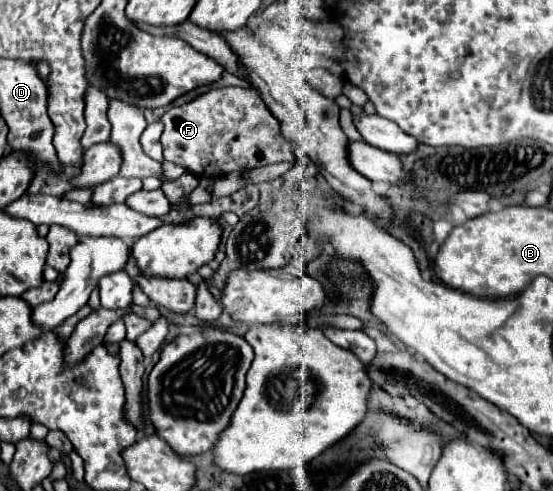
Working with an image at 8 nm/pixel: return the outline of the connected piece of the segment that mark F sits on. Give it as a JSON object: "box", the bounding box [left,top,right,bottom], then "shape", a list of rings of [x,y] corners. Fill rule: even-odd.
{"box":[161,87,295,177],"shape":[[[255,87],[211,89],[185,105],[171,107],[161,117],[161,121],[165,125],[165,131],[161,135],[165,159],[189,169],[191,173],[195,173],[199,177],[219,177],[219,175],[225,175],[225,173],[231,173],[231,171],[237,171],[243,167],[253,169],[253,167],[263,167],[263,165],[271,165],[271,163],[279,163],[279,161],[295,161],[293,143],[281,135],[279,121],[273,117],[273,113],[269,111],[269,107],[265,105],[265,101],[261,99],[261,95],[257,93]]]}

